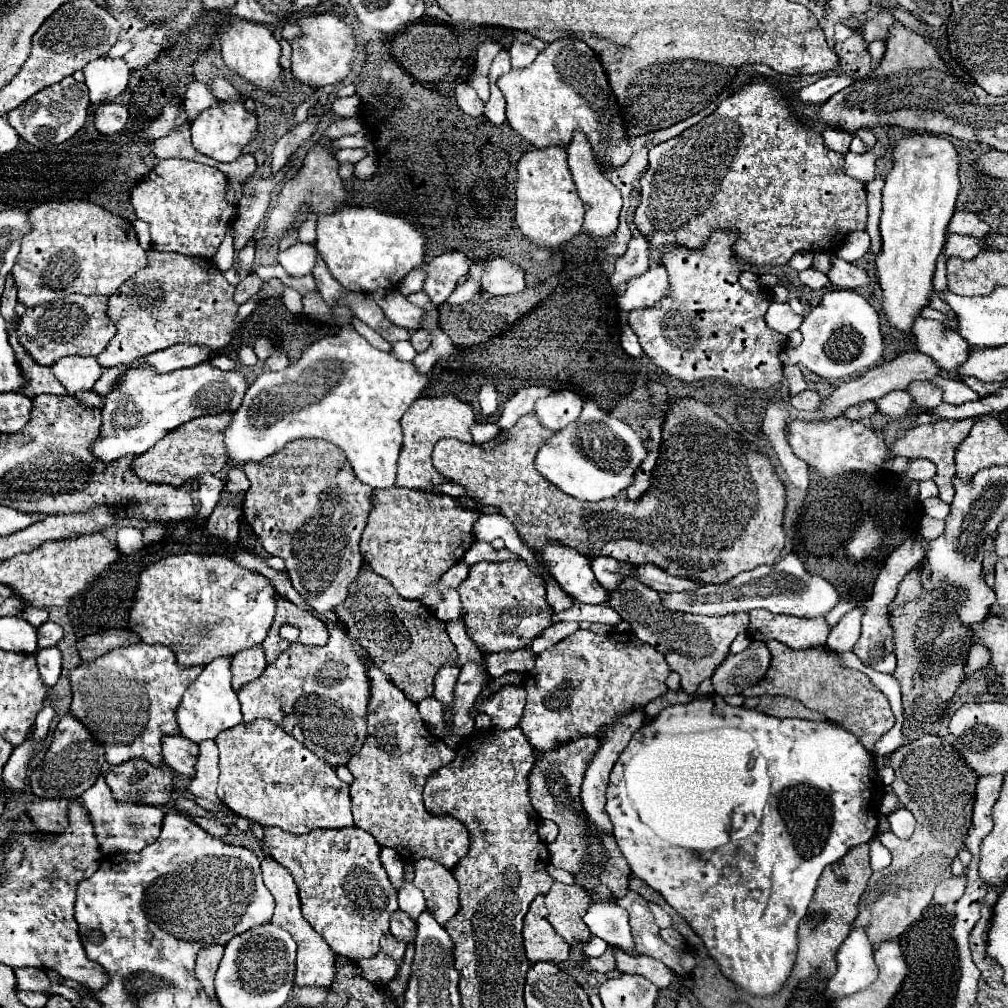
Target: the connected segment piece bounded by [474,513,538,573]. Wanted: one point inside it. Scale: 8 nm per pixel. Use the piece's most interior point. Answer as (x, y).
(489, 527)

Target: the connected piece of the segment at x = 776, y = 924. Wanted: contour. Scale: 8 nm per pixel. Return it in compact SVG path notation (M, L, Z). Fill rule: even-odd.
M710 695L710 697L698 697L698 699L692 699L688 705L672 705L672 707L666 707L658 717L654 717L654 719L648 719L644 725L634 733L632 736L628 746L620 753L620 757L618 757L618 761L616 761L616 765L614 765L614 769L612 769L612 773L610 773L610 783L608 783L608 789L606 789L606 811L608 811L608 815L610 815L610 821L612 821L612 825L614 825L614 837L616 837L616 843L618 843L618 847L620 847L620 851L622 851L622 855L626 857L626 861L630 863L630 869L632 869L632 873L636 875L636 877L640 877L642 881L646 881L652 889L656 889L666 901L668 901L668 905L672 907L672 909L676 909L688 923L690 923L690 927L696 931L696 935L704 941L704 945L706 945L706 949L708 949L708 953L718 961L718 965L722 967L722 971L726 973L726 977L730 977L730 981L734 981L736 985L740 985L742 989L746 989L748 993L752 993L752 995L760 995L760 997L764 997L764 995L774 995L774 993L778 993L778 989L786 983L786 979L790 977L790 969L792 969L792 965L794 965L794 957L796 957L796 947L798 947L798 939L796 939L796 931L798 931L798 921L806 915L806 909L808 909L808 903L810 903L810 899L812 899L812 895L814 895L814 889L816 889L816 883L818 883L818 877L822 875L822 871L824 871L824 867L826 865L830 865L832 861L838 861L838 857L844 857L846 855L846 851L848 849L852 849L852 847L856 847L856 845L860 845L860 843L868 843L874 835L876 835L876 825L878 825L878 805L880 805L880 799L882 799L882 793L884 791L884 785L882 785L882 779L880 779L880 775L878 775L878 769L876 769L876 763L874 763L874 755L872 753L868 753L866 749L864 749L864 745L852 735L852 733L848 733L846 729L842 729L840 725L834 725L834 723L830 723L830 721L804 721L804 719L778 719L778 717L770 717L770 715L764 715L764 713L760 713L760 711L756 711L756 709L744 709L743 706L735 707L730 706L720 697L720 695ZM726 727L734 727L734 729L744 729L744 731L748 731L748 733L752 733L752 737L756 739L756 743L758 743L758 749L760 749L760 753L768 759L768 773L770 773L770 779L772 779L772 795L770 795L770 801L766 803L766 809L764 809L764 815L762 815L762 821L760 821L760 825L758 825L758 829L756 829L756 833L754 835L750 835L746 841L732 841L732 843L728 843L728 845L724 845L722 849L716 849L716 851L690 851L690 849L682 849L682 847L674 847L674 845L666 845L666 841L662 841L660 837L654 837L654 831L640 819L640 815L638 815L638 811L636 811L636 807L634 807L634 803L632 803L632 797L630 797L630 793L632 793L632 785L630 783L626 783L626 777L624 777L624 771L626 771L626 767L628 767L628 763L630 763L630 743L646 743L646 741L650 741L654 735L690 735L690 733L704 733L704 731L712 731L712 729L726 729Z

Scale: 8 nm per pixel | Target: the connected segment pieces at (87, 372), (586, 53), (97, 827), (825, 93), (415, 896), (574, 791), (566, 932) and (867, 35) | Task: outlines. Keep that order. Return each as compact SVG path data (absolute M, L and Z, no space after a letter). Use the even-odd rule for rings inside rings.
M62 357L50 369L56 379L68 389L68 393L92 389L102 375L102 367L98 365L96 357Z
M560 39L550 43L530 67L512 69L504 79L498 79L496 85L506 99L506 121L534 147L566 147L572 131L582 129L588 135L602 169L626 163L630 151L626 151L624 121L618 103L610 93L600 61L582 41Z
M98 777L98 781L80 799L90 815L90 821L94 825L94 835L98 839L98 845L100 845L103 855L140 852L146 845L154 843L160 835L162 817L164 817L162 809L150 807L150 805L116 801L112 797L110 787L106 785L104 777Z
M840 71L840 73L834 73L834 75L822 77L822 79L818 79L816 83L804 87L802 91L796 93L796 99L802 101L802 103L824 103L824 101L828 101L834 93L846 89L850 83L852 83L852 77L846 75L844 71Z
M404 879L404 887L398 891L398 901L400 901L400 909L408 911L414 921L416 921L418 913L422 911L422 907L426 907L422 891L414 883L410 883L406 879Z
M580 735L566 745L560 745L552 753L542 753L536 755L534 767L530 769L530 803L536 809L536 813L542 819L552 819L558 825L558 837L554 843L548 845L550 853L550 863L566 869L566 871L578 871L582 865L584 849L586 849L586 839L584 831L588 829L588 823L582 813L582 805L578 803L578 793L582 785L582 773L586 771L586 765L590 763L590 757L594 755L594 749L598 749L598 739L592 735Z
M554 883L546 895L546 907L550 911L548 921L568 945L578 949L582 949L584 941L592 937L586 923L582 921L588 905L590 895L578 885Z
M882 11L882 13L878 13L872 21L868 21L868 23L864 25L864 41L866 47L868 47L874 39L882 39L884 42L887 41L888 29L890 25L892 25L890 19L892 19L890 13L888 13L888 11Z

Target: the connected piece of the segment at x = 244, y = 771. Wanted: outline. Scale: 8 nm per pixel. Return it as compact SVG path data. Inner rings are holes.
M258 719L252 723L240 723L234 729L222 731L216 737L216 745L220 751L220 781L218 781L218 797L224 805L228 805L234 813L242 817L250 817L260 825L276 825L288 833L310 833L312 829L342 829L350 827L352 811L350 811L350 785L340 781L334 767L314 757L314 753L288 735L280 725L270 719Z

